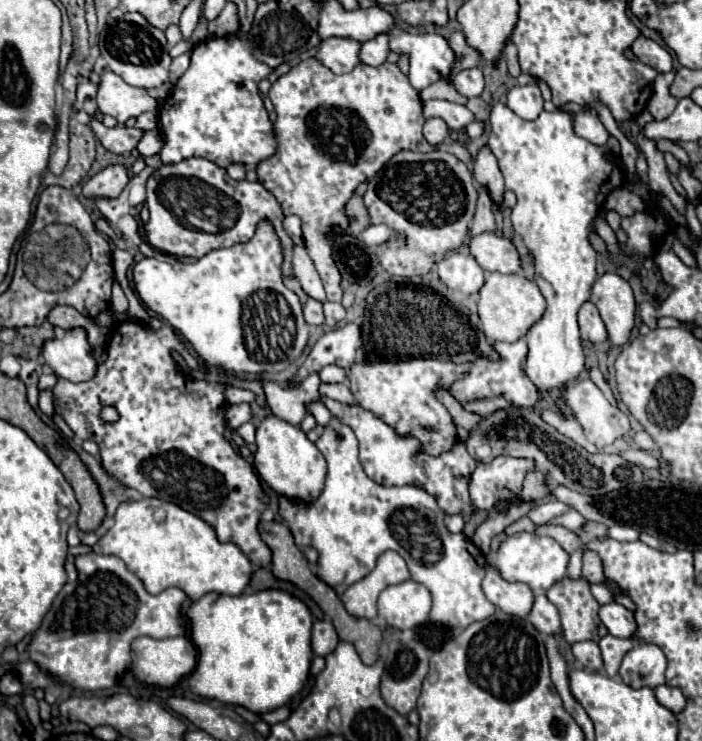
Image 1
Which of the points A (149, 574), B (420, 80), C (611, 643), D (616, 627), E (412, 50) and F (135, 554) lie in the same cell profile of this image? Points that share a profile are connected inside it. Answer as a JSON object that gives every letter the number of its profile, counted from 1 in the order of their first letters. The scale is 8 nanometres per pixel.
{"A":1,"B":2,"C":3,"D":4,"E":2,"F":1}

